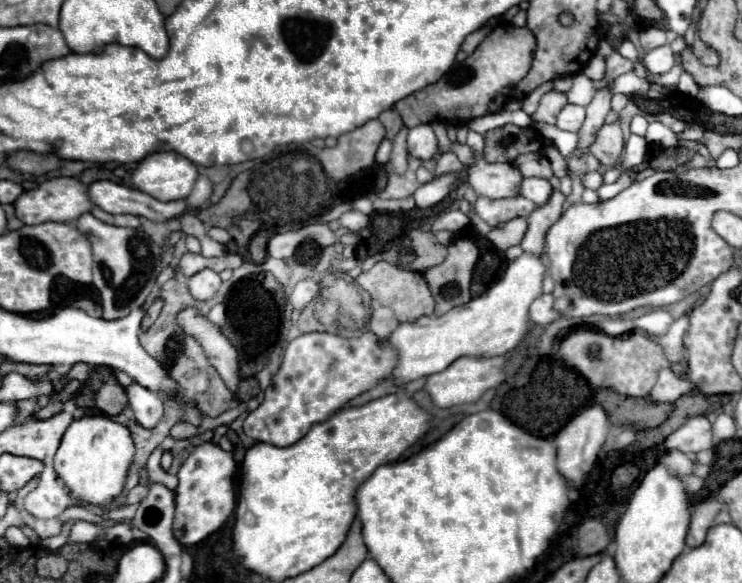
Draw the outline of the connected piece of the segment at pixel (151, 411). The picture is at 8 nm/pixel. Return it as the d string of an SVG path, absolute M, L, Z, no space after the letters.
M133 382L127 388L127 398L129 398L129 408L135 414L135 420L143 428L155 428L161 418L163 418L163 398L137 382Z

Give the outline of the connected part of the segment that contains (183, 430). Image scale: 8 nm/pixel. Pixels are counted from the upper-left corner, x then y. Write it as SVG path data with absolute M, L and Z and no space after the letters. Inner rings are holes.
M179 422L179 424L175 424L175 426L171 428L171 438L175 438L175 440L193 438L193 436L197 436L197 434L199 434L197 428L191 426L191 424L187 424L187 422Z

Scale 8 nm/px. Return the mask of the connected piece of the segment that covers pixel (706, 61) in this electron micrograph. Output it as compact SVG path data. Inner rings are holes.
M695 38L693 54L699 58L699 62L701 62L703 66L717 66L717 64L719 64L719 56L715 54L715 50L711 52L711 48L707 48L699 38Z

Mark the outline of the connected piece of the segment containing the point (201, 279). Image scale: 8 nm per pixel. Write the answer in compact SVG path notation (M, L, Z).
M207 268L201 270L201 272L197 272L195 276L189 278L191 296L193 296L195 300L199 300L199 302L211 300L211 298L217 294L219 286L221 286L219 274L213 272L213 270L207 270Z

